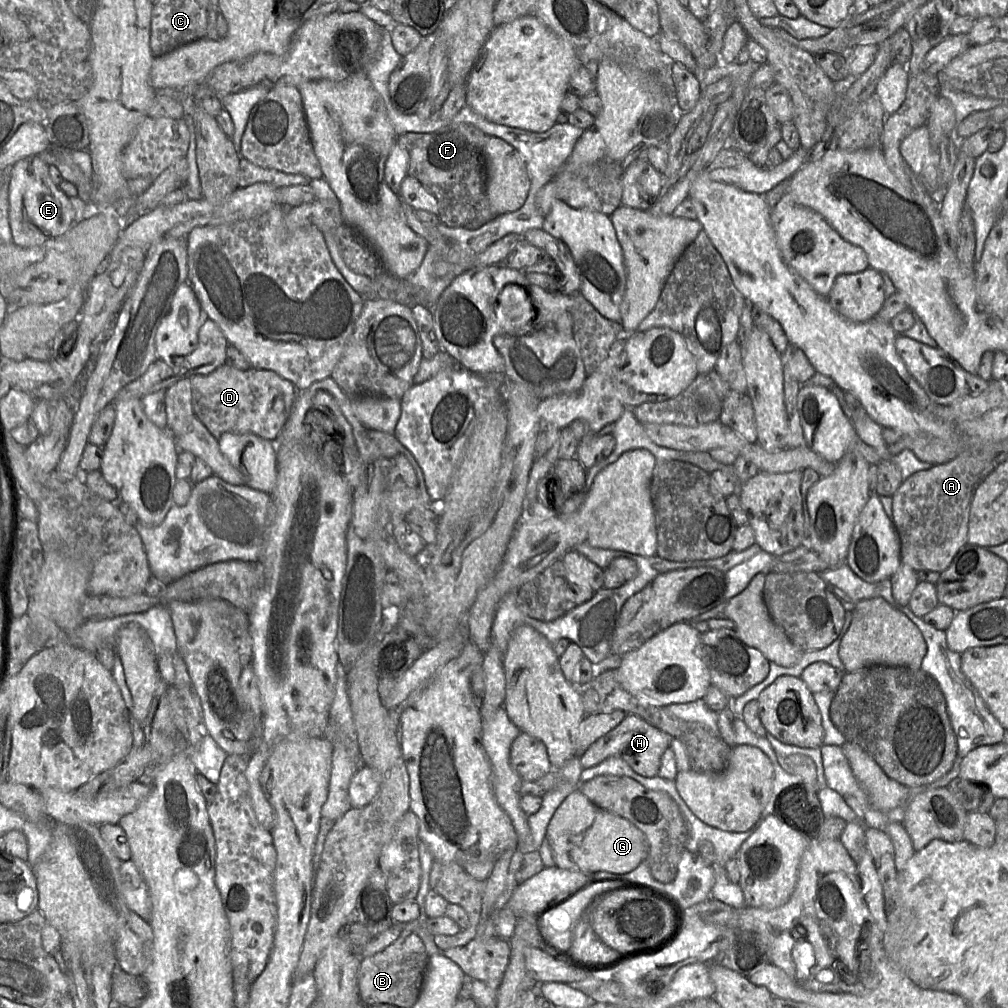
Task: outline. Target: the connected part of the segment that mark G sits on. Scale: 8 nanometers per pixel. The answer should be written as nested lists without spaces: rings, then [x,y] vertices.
[[[579,787],[563,800],[553,814],[546,830],[545,840],[552,848],[556,866],[585,874],[599,871],[616,874],[631,872],[647,859],[649,853],[648,841],[638,828],[625,818],[596,806]]]

